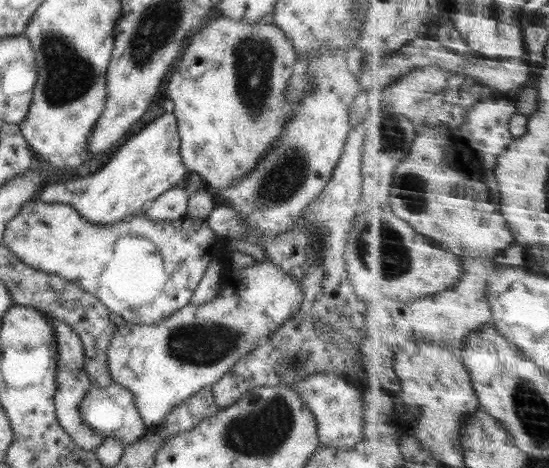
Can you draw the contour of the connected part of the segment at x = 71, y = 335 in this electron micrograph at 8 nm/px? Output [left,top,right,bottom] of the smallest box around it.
[46,315,104,451]

